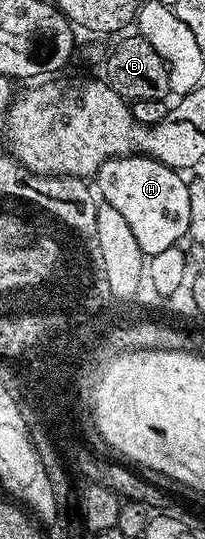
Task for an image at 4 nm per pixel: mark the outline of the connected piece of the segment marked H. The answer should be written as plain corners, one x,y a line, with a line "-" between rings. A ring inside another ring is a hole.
129,155
111,157
94,175
94,185
103,204
116,208
130,227
138,247
148,257
158,251
177,248
188,237
188,181
177,170
158,163
152,157
-
96,181
96,183
95,183
-
104,196
104,197
102,197

